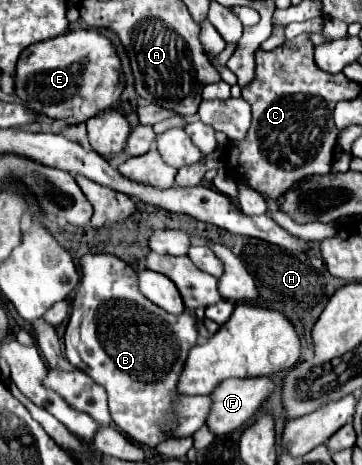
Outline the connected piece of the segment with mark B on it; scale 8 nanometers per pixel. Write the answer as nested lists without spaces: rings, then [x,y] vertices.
[[[112,254],[82,256],[80,272],[82,280],[64,334],[66,358],[106,388],[114,424],[138,444],[156,448],[166,438],[158,422],[172,416],[176,382],[198,338],[196,316],[188,310],[178,316],[168,314],[148,302],[138,290],[138,274]]]

